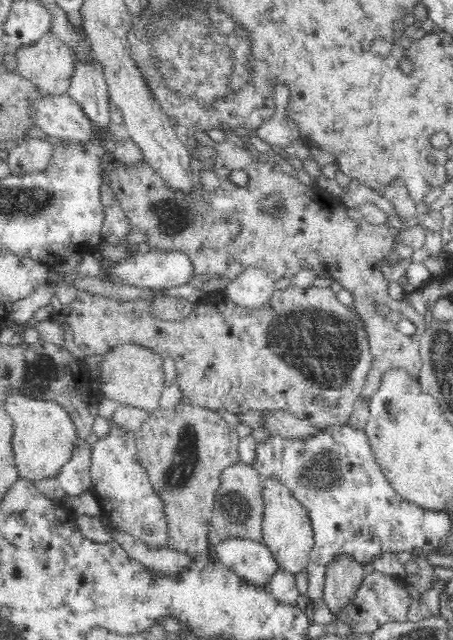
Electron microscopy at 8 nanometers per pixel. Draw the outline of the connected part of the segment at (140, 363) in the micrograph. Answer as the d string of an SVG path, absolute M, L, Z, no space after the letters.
M136 344L118 345L105 353L99 368L100 387L105 397L114 400L117 404L146 410L150 415L159 407L160 395L165 388L166 373L164 373L164 360L154 350Z

